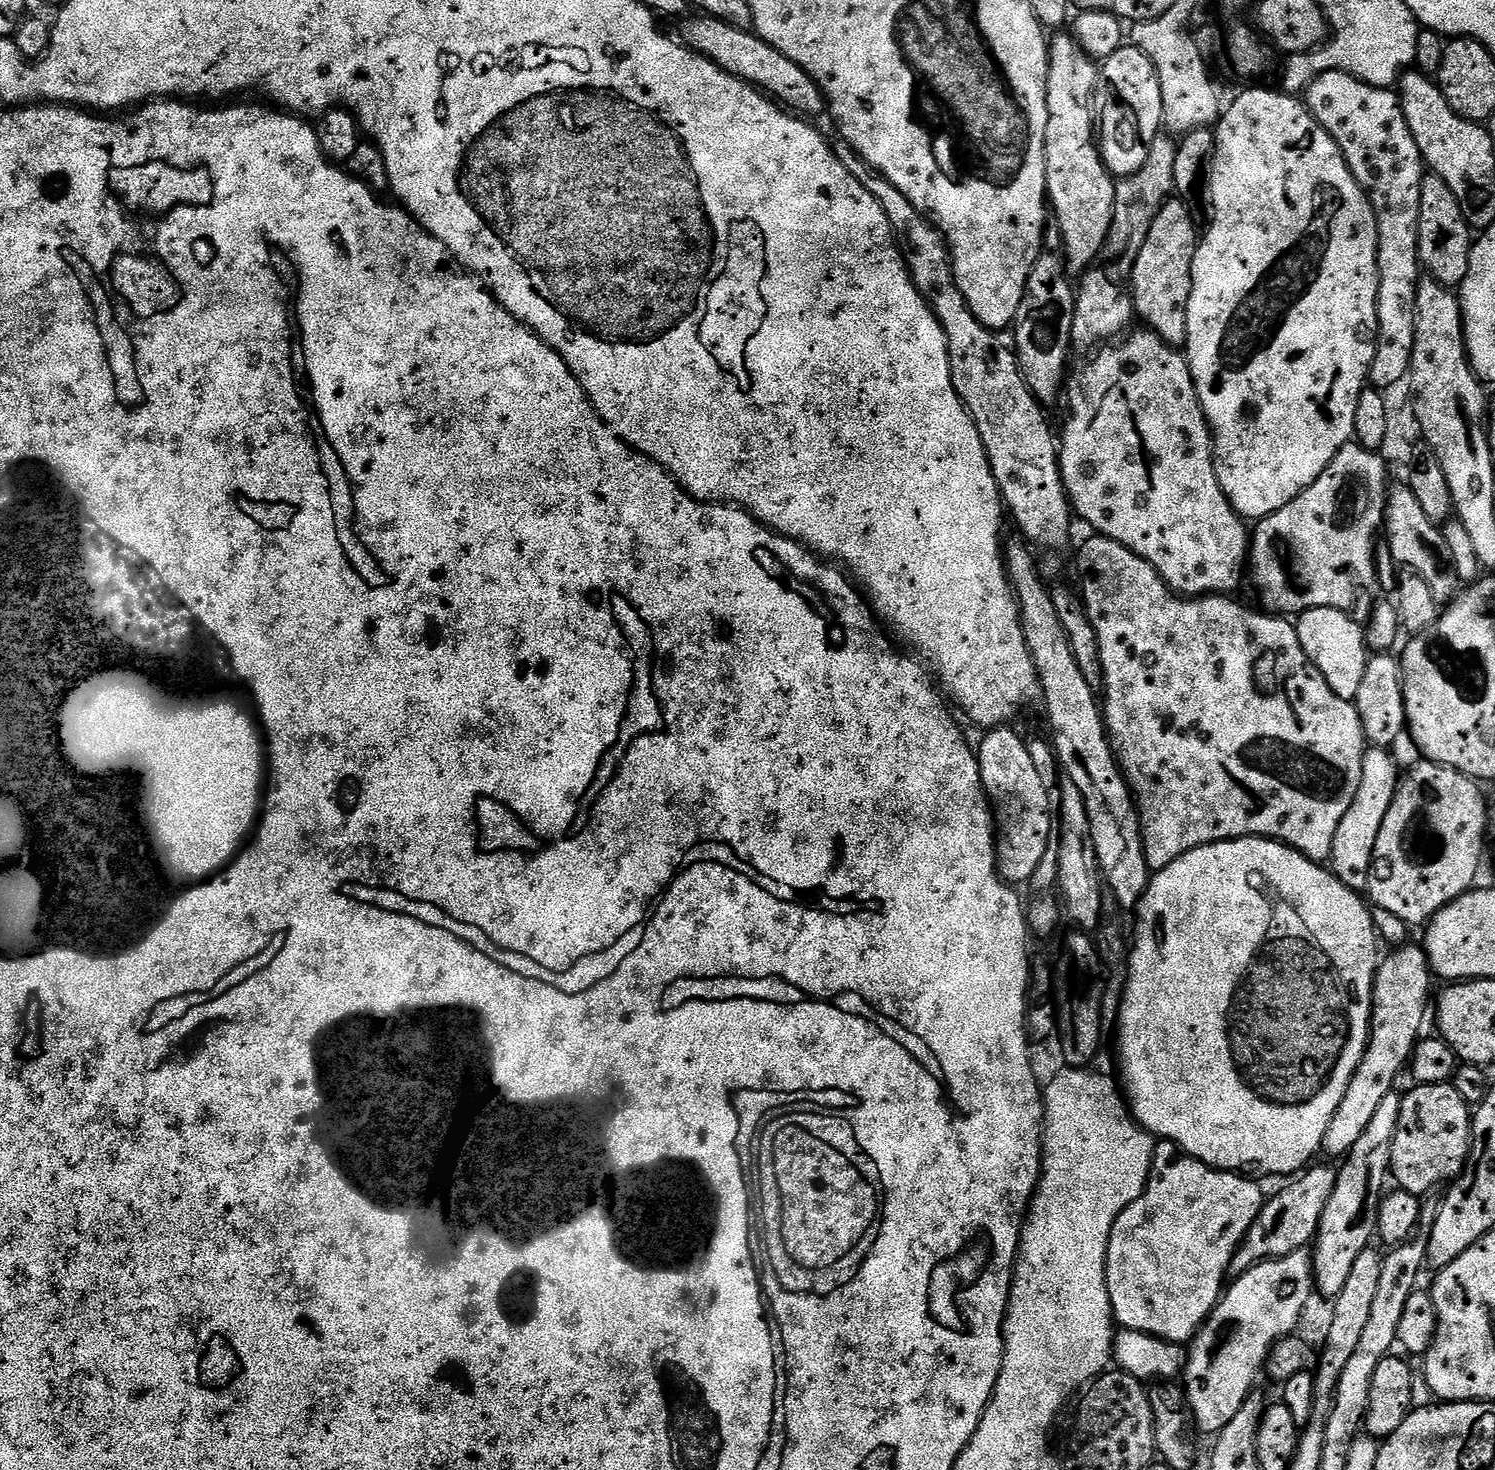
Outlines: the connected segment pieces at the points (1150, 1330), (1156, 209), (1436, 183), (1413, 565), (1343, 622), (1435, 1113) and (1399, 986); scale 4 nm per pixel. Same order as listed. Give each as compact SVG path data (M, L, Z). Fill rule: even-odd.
M1157 1143L1156 1153L1152 1159L1152 1169L1148 1175L1148 1184L1144 1188L1143 1194L1134 1202L1130 1202L1130 1206L1126 1206L1126 1210L1122 1210L1122 1214L1118 1214L1108 1243L1108 1261L1104 1273L1108 1279L1112 1314L1115 1323L1120 1328L1145 1332L1151 1336L1169 1340L1172 1344L1187 1345L1195 1337L1209 1314L1216 1308L1216 1303L1220 1301L1221 1295L1226 1288L1226 1281L1230 1276L1234 1254L1240 1249L1240 1243L1244 1241L1244 1235L1250 1230L1250 1226L1258 1218L1258 1214L1264 1209L1266 1203L1266 1195L1264 1196L1263 1190L1254 1181L1247 1180L1246 1177L1247 1175L1244 1174L1222 1172L1219 1168L1211 1168L1209 1164L1203 1164L1201 1160L1195 1160L1193 1156L1183 1155L1174 1144Z
M1171 135L1157 136L1150 146L1146 166L1142 166L1142 170L1138 170L1133 176L1123 177L1117 183L1114 210L1106 245L1107 255L1112 255L1116 260L1131 261L1140 253L1140 247L1154 218L1160 213L1160 207L1173 195L1176 187L1174 162L1177 145L1177 141Z
M1425 175L1422 182L1422 198L1420 199L1420 262L1423 271L1431 279L1443 284L1445 288L1459 289L1468 273L1473 243L1473 229L1468 227L1468 219L1462 214L1460 199L1456 197L1456 193L1450 190L1450 186L1446 186L1446 182L1440 176Z
M1393 483L1389 487L1382 532L1386 537L1393 561L1397 565L1401 564L1401 569L1413 572L1418 578L1423 578L1426 586L1430 586L1430 594L1434 594L1437 605L1447 606L1456 599L1462 583L1456 576L1456 568L1452 563L1451 552L1447 548L1441 525L1434 523L1422 511L1418 498L1414 498L1407 483Z
M1316 607L1297 615L1296 633L1307 657L1326 678L1327 685L1343 700L1355 701L1370 659L1365 629L1349 619L1348 612Z
M1455 1083L1416 1084L1408 1093L1405 1091L1398 1110L1398 1130L1390 1146L1390 1176L1393 1181L1396 1179L1395 1187L1424 1198L1435 1184L1459 1181L1465 1175L1464 1163L1469 1163L1472 1151L1472 1117L1470 1105L1458 1094Z
M1397 947L1389 951L1388 957L1379 961L1376 969L1376 981L1372 991L1372 1022L1368 1033L1368 1048L1364 1052L1362 1062L1346 1090L1346 1098L1342 1098L1342 1106L1334 1114L1330 1126L1322 1141L1323 1151L1332 1156L1343 1158L1358 1142L1362 1130L1374 1118L1374 1110L1378 1110L1382 1098L1397 1087L1396 1075L1405 1071L1412 1059L1412 1052L1421 1039L1420 1027L1424 1024L1424 1011L1429 1011L1428 995L1432 992L1434 973L1428 965L1428 956L1423 947Z

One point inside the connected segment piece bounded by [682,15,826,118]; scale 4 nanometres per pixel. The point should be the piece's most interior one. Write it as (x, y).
(746, 56)

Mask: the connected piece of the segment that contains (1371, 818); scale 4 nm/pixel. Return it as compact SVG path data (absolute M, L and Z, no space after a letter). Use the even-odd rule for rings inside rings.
M1369 747L1363 758L1362 779L1350 806L1334 838L1330 870L1337 878L1353 891L1363 891L1369 880L1372 868L1374 846L1385 821L1386 814L1393 804L1399 788L1400 769L1387 749Z

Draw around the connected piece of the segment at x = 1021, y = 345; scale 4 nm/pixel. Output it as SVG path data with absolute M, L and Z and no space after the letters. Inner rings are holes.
M1044 254L1037 260L1014 321L1016 361L1020 364L1026 386L1044 406L1054 403L1060 391L1061 396L1065 391L1064 367L1072 348L1072 315L1076 309L1074 288L1068 285L1065 261L1056 256Z

